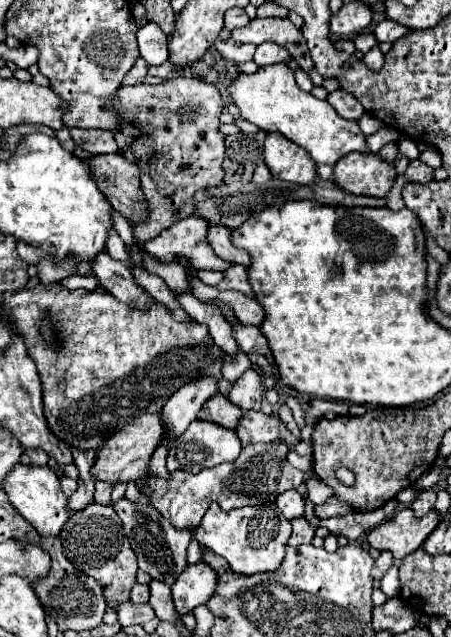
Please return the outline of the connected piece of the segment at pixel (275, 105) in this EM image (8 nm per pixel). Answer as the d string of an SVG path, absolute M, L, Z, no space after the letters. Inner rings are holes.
M277 63L269 67L259 67L259 71L253 75L241 73L237 81L231 83L229 91L247 121L255 123L267 133L277 131L285 135L289 141L303 147L317 165L335 165L341 157L351 151L369 153L367 137L359 129L357 121L339 117L337 111L325 99L317 99L311 93L301 91L295 83L295 75L289 65Z

